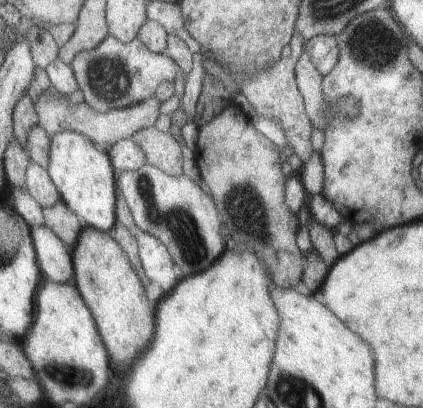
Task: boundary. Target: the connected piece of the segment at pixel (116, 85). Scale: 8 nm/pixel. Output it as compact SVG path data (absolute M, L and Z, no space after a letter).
M111 33L91 51L81 51L71 59L71 71L87 103L97 113L109 113L147 101L155 95L161 83L173 83L179 67L165 53L149 51L137 37L129 43L121 43Z

